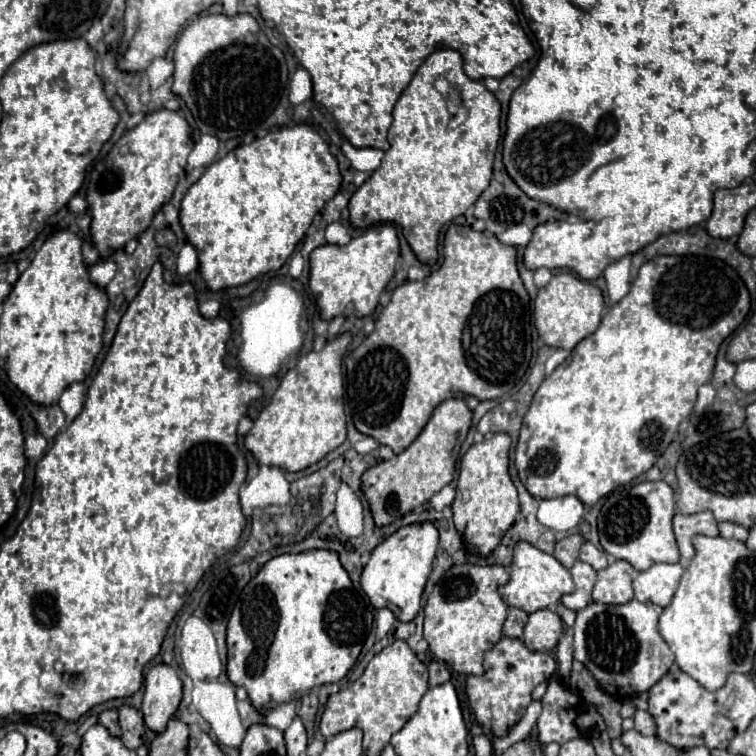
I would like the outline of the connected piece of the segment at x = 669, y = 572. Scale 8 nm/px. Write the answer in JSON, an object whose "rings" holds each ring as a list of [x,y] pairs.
{"rings":[[[678,562],[676,564],[654,564],[636,576],[634,598],[640,602],[668,606],[682,574],[684,574],[684,568]]]}

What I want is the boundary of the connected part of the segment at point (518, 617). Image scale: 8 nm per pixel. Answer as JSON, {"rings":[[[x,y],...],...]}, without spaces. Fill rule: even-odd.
{"rings":[[[510,608],[508,610],[508,618],[504,622],[504,630],[502,634],[504,636],[510,636],[510,638],[522,638],[522,630],[524,630],[524,624],[528,620],[528,614],[520,608]]]}

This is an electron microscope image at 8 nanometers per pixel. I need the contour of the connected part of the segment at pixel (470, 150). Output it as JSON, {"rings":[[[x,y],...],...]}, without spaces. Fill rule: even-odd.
{"rings":[[[443,48],[433,52],[430,58],[416,70],[412,82],[398,98],[392,116],[394,122],[388,130],[390,150],[384,154],[380,168],[350,198],[350,206],[348,206],[350,224],[354,228],[366,228],[378,222],[398,224],[402,226],[402,232],[410,248],[414,250],[416,258],[426,266],[434,266],[438,262],[440,228],[450,220],[454,220],[456,216],[462,216],[490,184],[492,162],[500,140],[500,102],[480,80],[472,80],[464,74],[460,52]],[[449,82],[460,86],[460,94],[468,110],[464,107],[457,89]]]}

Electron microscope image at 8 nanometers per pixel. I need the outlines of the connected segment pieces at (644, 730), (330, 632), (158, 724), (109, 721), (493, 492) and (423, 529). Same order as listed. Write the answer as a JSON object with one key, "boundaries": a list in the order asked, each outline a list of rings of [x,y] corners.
{"boundaries":[[[[636,710],[636,714],[634,714],[634,728],[640,734],[648,734],[648,736],[656,734],[656,724],[654,724],[654,718],[652,718],[652,714],[648,710]]],[[[306,550],[300,554],[280,554],[268,560],[242,590],[240,602],[228,620],[228,666],[226,674],[236,686],[248,690],[250,702],[258,710],[300,698],[314,686],[342,680],[354,666],[372,630],[372,610],[352,586],[352,580],[334,550]]],[[[156,664],[146,672],[146,688],[142,700],[144,722],[154,732],[164,732],[168,720],[182,700],[182,682],[172,666]]],[[[104,710],[104,712],[100,714],[100,720],[98,720],[98,722],[102,722],[102,725],[108,728],[113,736],[121,736],[118,712],[116,712],[116,710]]],[[[498,432],[490,438],[484,438],[480,444],[472,444],[460,460],[460,478],[456,488],[456,500],[452,504],[454,524],[460,536],[476,548],[482,556],[488,556],[514,524],[516,514],[520,512],[518,492],[510,478],[510,434]]],[[[426,520],[420,524],[402,526],[398,532],[388,536],[382,544],[378,544],[368,564],[362,570],[360,586],[370,598],[374,608],[390,608],[394,616],[402,622],[414,620],[420,610],[420,598],[426,586],[426,580],[432,572],[432,560],[438,548],[438,530],[436,526]]]]}

